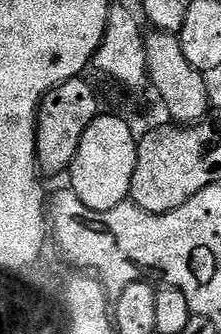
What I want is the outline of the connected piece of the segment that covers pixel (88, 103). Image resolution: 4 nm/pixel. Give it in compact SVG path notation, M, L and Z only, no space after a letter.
M84 79L62 83L40 100L40 108L36 110L36 158L41 174L60 173L63 169L65 172L71 166L78 143L82 143L84 129L90 127L100 112L100 101Z

